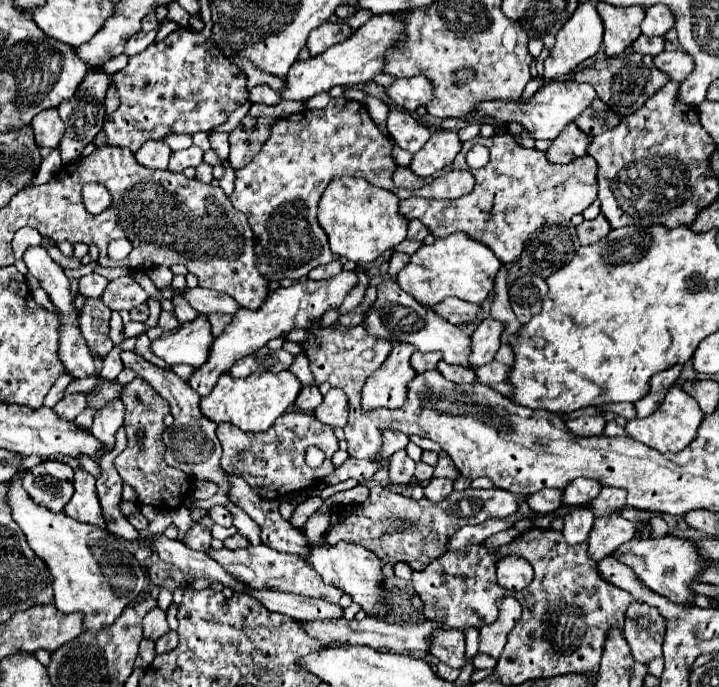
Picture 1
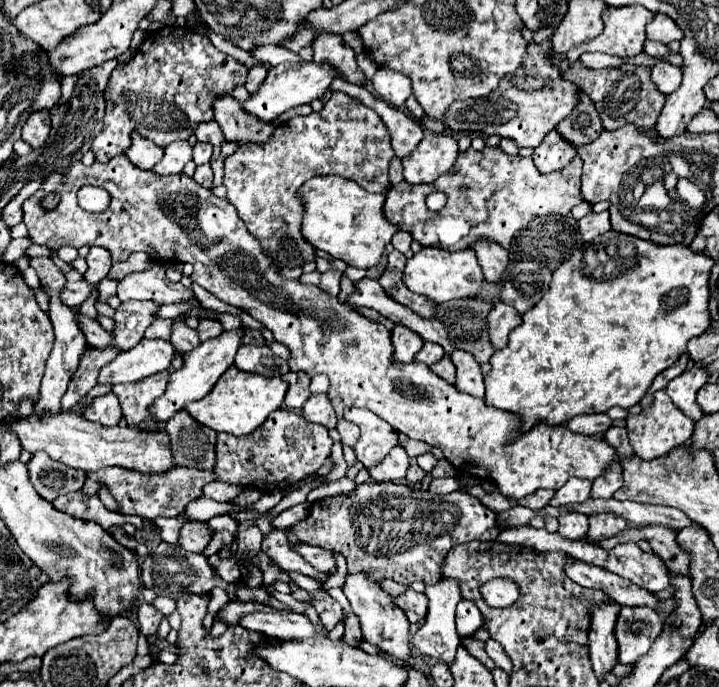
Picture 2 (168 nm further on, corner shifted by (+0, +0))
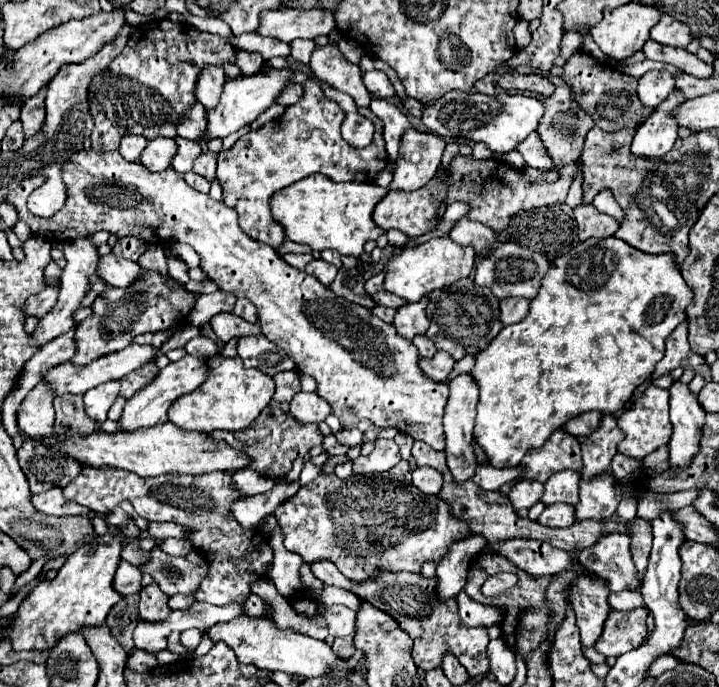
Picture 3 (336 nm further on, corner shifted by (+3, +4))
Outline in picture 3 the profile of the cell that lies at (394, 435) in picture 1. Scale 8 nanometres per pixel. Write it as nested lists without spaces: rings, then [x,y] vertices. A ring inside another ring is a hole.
[[[340,429],[336,433],[336,439],[342,443],[342,445],[348,445],[348,447],[354,447],[358,443],[362,443],[362,433],[358,429]]]

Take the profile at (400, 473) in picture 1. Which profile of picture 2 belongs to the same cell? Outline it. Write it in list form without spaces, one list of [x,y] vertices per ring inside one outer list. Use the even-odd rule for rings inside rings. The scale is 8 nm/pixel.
[[[399,445],[373,469],[369,469],[373,481],[403,481],[409,469],[409,455]]]

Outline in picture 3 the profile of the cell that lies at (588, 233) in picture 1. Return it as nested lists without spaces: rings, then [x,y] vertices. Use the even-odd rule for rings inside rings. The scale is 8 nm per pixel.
[[[578,205],[574,207],[574,217],[578,223],[578,237],[580,241],[586,241],[590,237],[594,239],[606,239],[616,233],[620,227],[616,219],[612,219],[606,213],[600,213],[594,205]]]

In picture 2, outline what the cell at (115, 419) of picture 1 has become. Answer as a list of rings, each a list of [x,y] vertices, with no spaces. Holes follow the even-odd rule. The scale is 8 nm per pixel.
[[[113,393],[95,397],[93,403],[85,409],[83,417],[89,421],[97,421],[101,425],[117,425],[119,419],[123,417],[121,407],[119,407],[119,399]]]

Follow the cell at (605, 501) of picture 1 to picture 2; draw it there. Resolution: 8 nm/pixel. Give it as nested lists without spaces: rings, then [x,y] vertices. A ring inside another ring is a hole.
[[[613,465],[605,475],[601,475],[599,479],[593,481],[593,489],[591,489],[591,497],[603,497],[609,499],[613,497],[613,493],[623,485],[621,479],[621,467]]]

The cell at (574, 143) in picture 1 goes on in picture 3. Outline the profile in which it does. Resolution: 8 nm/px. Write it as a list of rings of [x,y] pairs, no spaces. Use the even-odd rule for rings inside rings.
[[[530,133],[522,143],[518,143],[516,151],[524,157],[528,167],[534,167],[534,169],[540,169],[540,171],[554,167],[554,163],[550,163],[550,157],[546,157],[542,141],[538,139],[538,133]]]

